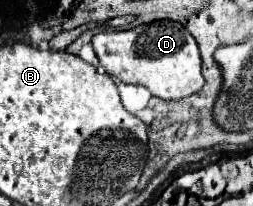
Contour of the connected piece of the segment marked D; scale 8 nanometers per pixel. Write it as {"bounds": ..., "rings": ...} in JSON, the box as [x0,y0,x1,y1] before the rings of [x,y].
{"bounds":[93,21,203,99],"rings":[[[153,21],[129,31],[97,33],[93,47],[101,69],[123,83],[143,85],[155,97],[183,99],[197,93],[203,87],[201,55],[197,41],[189,31],[175,21]]]}

